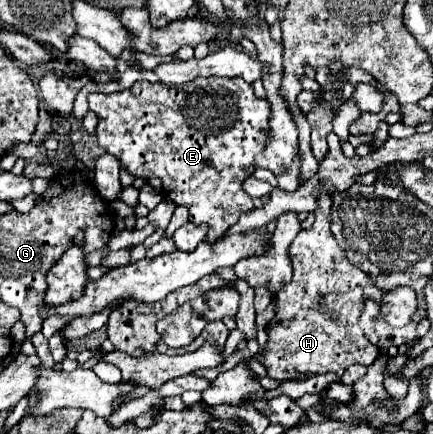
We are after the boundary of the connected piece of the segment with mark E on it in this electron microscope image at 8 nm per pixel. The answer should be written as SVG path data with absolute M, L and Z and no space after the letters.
M225 79L225 87L221 87L221 89L223 89L225 95L219 97L219 95L207 95L207 93L197 93L197 91L195 91L195 93L183 93L183 91L177 91L177 87L173 87L173 85L163 85L163 83L137 81L131 89L125 89L125 91L119 91L119 93L111 93L111 95L105 95L105 93L91 93L91 95L87 97L89 109L99 117L99 123L97 123L97 129L95 129L95 137L97 137L99 145L101 145L107 153L115 155L115 157L121 161L121 165L125 165L125 167L129 169L131 175L135 175L135 177L139 177L139 179L159 177L159 179L163 181L163 195L165 195L167 199L171 199L175 205L187 207L187 209L189 209L189 221L191 221L193 225L205 223L205 225L209 227L209 231L207 231L207 235L205 235L205 241L207 241L207 243L215 243L217 239L221 239L221 237L227 233L227 229L239 221L239 217L241 217L243 213L247 213L247 211L253 209L253 199L243 191L243 181L255 173L255 169L257 169L255 155L263 151L267 133L269 133L269 125L267 125L267 121L269 121L269 105L267 105L265 99L257 99L257 97L255 97L253 87L251 87L247 81L241 79L241 83L239 83L239 79Z

